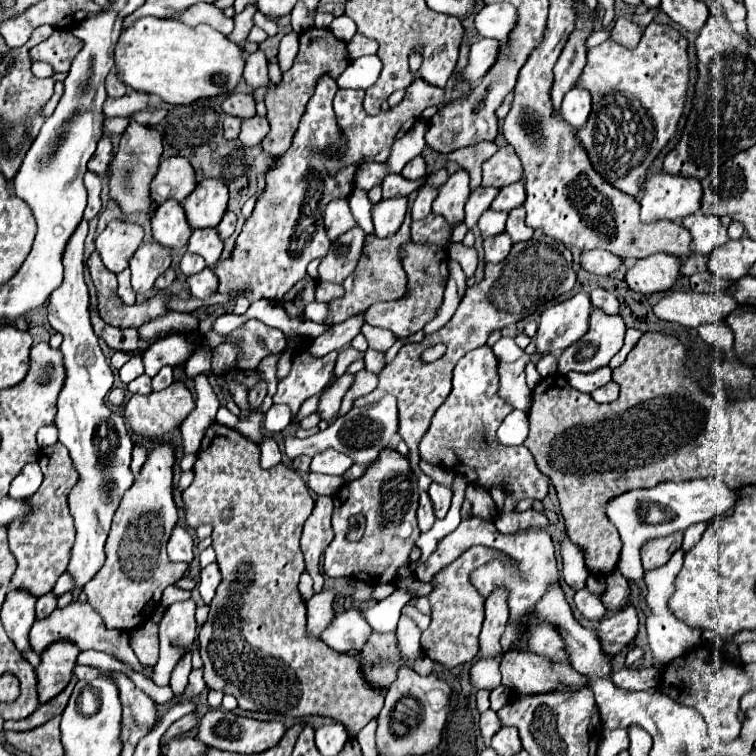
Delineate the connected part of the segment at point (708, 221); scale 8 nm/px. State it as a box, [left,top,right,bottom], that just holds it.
[682,213,730,255]

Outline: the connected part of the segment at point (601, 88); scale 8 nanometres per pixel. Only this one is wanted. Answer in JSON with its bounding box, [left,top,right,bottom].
[576,21,690,197]

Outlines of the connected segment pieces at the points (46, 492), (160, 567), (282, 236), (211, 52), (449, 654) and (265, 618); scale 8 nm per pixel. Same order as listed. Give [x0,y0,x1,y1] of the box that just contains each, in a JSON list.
[[8,443,78,597],[84,443,188,631],[212,77,356,303],[114,17,244,105],[422,545,512,667],[182,423,386,737]]

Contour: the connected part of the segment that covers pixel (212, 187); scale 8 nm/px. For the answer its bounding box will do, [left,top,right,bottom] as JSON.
[182,179,228,229]

